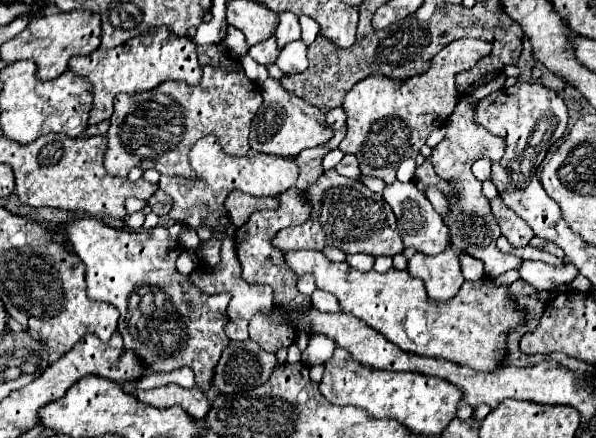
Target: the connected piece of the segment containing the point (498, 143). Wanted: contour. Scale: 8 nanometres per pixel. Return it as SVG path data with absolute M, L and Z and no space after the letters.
M464 95L458 105L454 107L452 115L446 119L446 137L442 139L442 143L432 151L432 163L434 163L434 169L438 171L440 177L444 179L452 179L456 181L456 189L460 193L464 193L468 189L468 185L472 183L472 163L480 157L488 157L492 161L498 161L502 159L504 151L506 151L506 141L498 135L492 135L490 131L486 131L480 123L474 123L474 117L476 117L476 107L478 101L474 101L470 95Z

